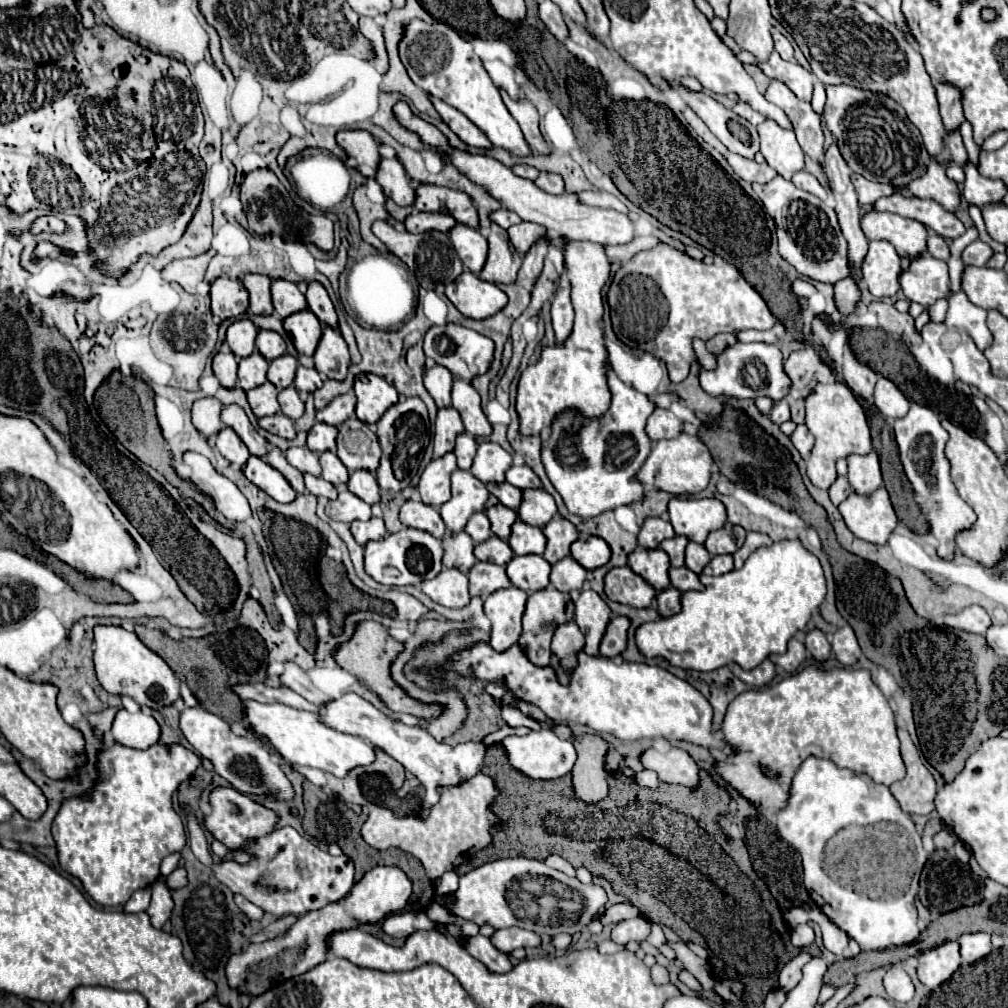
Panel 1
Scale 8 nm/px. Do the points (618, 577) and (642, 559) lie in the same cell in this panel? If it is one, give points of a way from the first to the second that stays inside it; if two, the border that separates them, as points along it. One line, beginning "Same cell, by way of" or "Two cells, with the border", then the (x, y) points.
Two cells, with the border (628, 565), (635, 574), (639, 574), (648, 583), (651, 583), (651, 586), (654, 586), (658, 593)

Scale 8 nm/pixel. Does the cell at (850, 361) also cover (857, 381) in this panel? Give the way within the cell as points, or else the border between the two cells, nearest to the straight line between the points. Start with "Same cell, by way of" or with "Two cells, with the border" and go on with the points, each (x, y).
Same cell, by way of (853, 371)

